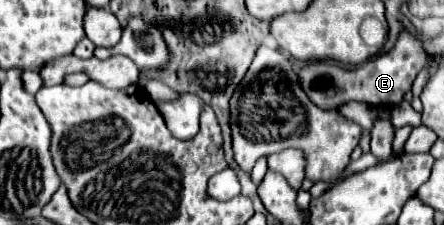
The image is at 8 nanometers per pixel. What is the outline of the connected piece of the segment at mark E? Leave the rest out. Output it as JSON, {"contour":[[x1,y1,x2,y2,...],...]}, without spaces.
{"contour":[[401,34,397,46,393,46,391,52,379,54,361,66,353,66,345,70,337,64,315,62,303,66,297,74,299,74,301,88,305,90,309,100,323,110,339,110,347,102,363,102,377,108,393,108,403,102,405,92,411,90,415,76,425,66,425,60,427,56,421,50,421,46,417,46,417,38,409,38,409,34]]}

